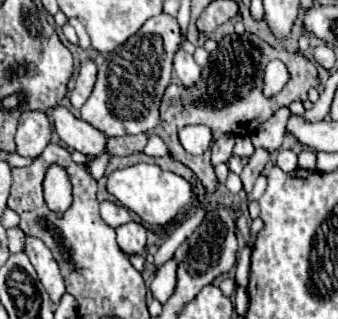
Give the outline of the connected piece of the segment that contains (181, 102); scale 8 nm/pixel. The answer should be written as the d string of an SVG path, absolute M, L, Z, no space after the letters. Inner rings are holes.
M244 33L244 35L228 35L218 43L218 49L212 53L216 57L212 57L214 61L210 61L204 69L202 69L202 77L194 87L184 87L182 83L170 83L166 87L166 93L162 97L160 103L160 125L156 125L152 131L148 133L140 133L140 135L124 135L124 137L110 137L108 139L108 153L110 155L132 155L132 153L142 153L146 141L150 135L160 135L160 139L166 143L170 155L184 163L186 167L190 167L198 179L202 181L202 185L206 187L206 191L214 191L218 181L214 171L210 169L210 159L204 157L194 157L194 155L186 155L182 145L178 143L178 131L186 125L208 125L212 129L212 137L220 137L224 133L236 133L236 135L246 135L248 129L258 123L268 121L280 107L290 105L292 101L306 101L306 93L310 87L318 85L318 75L312 67L312 63L308 59L304 59L298 53L288 53L288 51L276 51L272 49L266 41L262 41L258 35L254 33ZM272 59L284 59L286 67L290 71L290 81L288 85L282 89L282 93L278 93L272 99L266 99L260 91L262 87L262 71L264 65Z

